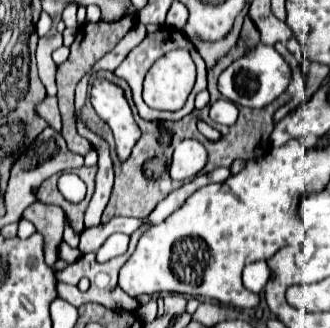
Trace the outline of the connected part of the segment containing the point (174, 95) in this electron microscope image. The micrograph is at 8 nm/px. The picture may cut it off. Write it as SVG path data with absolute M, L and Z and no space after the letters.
M189 49L165 53L147 73L143 99L153 109L177 111L187 101L195 83L195 63Z

